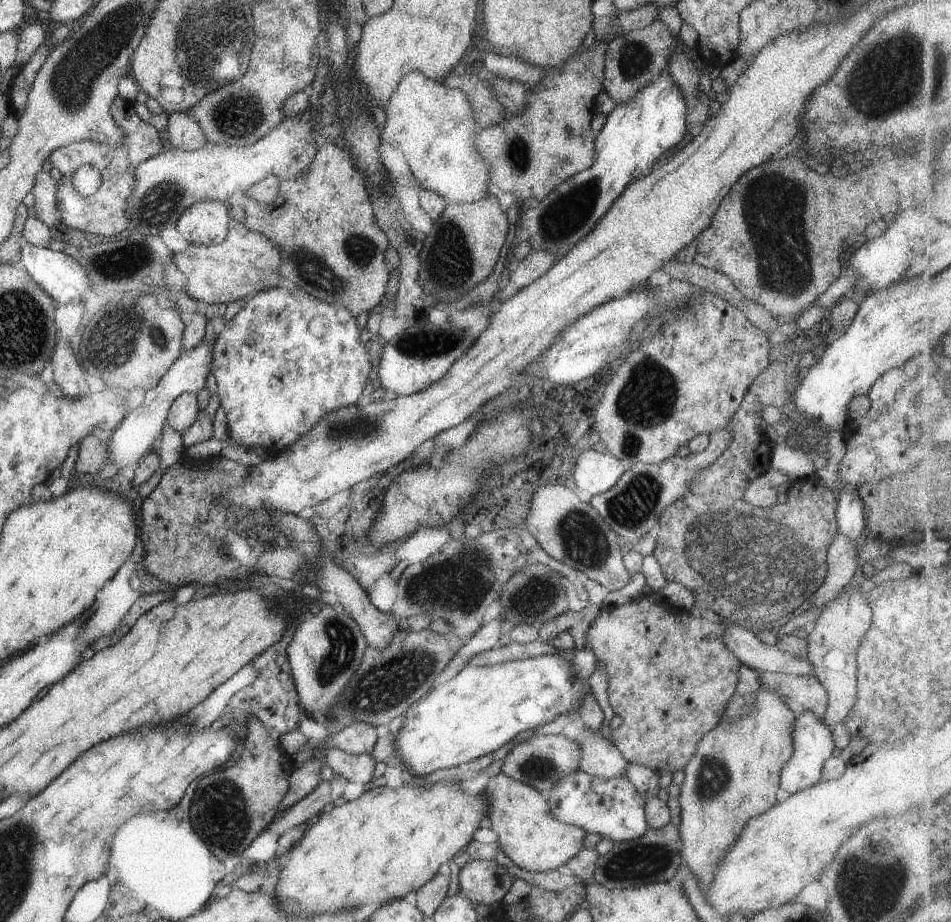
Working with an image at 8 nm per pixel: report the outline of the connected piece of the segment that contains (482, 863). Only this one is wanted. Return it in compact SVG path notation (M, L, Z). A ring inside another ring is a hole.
M473 859L458 872L458 888L474 906L490 905L502 900L514 879L493 861Z

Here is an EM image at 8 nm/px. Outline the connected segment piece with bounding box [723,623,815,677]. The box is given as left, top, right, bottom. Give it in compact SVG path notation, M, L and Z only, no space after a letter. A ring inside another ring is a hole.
M725 625L723 644L740 665L747 666L759 674L767 672L813 677L815 668L806 657L800 658L775 646L767 646L749 629L739 625Z

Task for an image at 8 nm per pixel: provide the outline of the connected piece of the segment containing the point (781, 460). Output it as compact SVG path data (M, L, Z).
M785 443L773 445L768 467L785 474L790 482L799 478L815 478L811 455L801 448L791 448Z

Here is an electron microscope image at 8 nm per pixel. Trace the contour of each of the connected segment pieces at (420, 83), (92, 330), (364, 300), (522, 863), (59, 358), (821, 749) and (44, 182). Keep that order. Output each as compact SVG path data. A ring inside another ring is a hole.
M409 70L398 80L395 90L389 94L389 100L383 108L385 122L380 131L380 140L401 151L420 188L439 194L441 198L446 199L447 205L451 202L475 202L488 195L487 163L477 154L473 144L473 136L478 130L474 112L461 90L444 86L442 80L426 78L419 70Z
M125 294L121 302L109 302L103 306L99 312L95 312L79 342L79 358L81 366L91 374L103 381L106 389L116 390L119 392L128 392L131 389L142 389L147 391L153 389L161 379L161 376L167 372L169 366L180 356L181 338L184 330L183 322L179 318L179 313L173 305L164 303L161 298L155 294L144 294L133 298L133 294ZM99 324L107 324L103 332L99 332Z
M320 140L315 156L307 170L297 178L281 180L275 198L269 204L261 204L247 194L239 193L232 205L243 208L243 225L267 238L280 252L281 279L288 280L296 288L311 294L313 298L327 304L341 304L353 316L368 313L381 300L388 280L383 253L388 240L376 226L372 207L364 185L364 178L354 169L347 151L338 143Z
M497 774L491 776L482 792L488 801L484 825L497 833L496 841L515 866L534 873L556 870L582 849L586 832L551 818L545 795L527 783Z
M57 340L55 352L51 356L51 364L53 364L53 380L59 385L64 396L79 398L87 394L88 385L85 382L84 373L81 372L69 346L63 344L63 340Z
M805 710L796 716L791 738L793 738L793 751L789 760L779 770L778 787L789 795L800 792L820 781L823 762L831 757L834 749L831 730L825 727L820 720L817 720L817 716L811 710Z
M40 171L34 177L34 184L30 191L35 199L33 209L35 217L41 220L47 227L51 227L60 219L60 211L57 208L56 198L57 185L47 172Z

